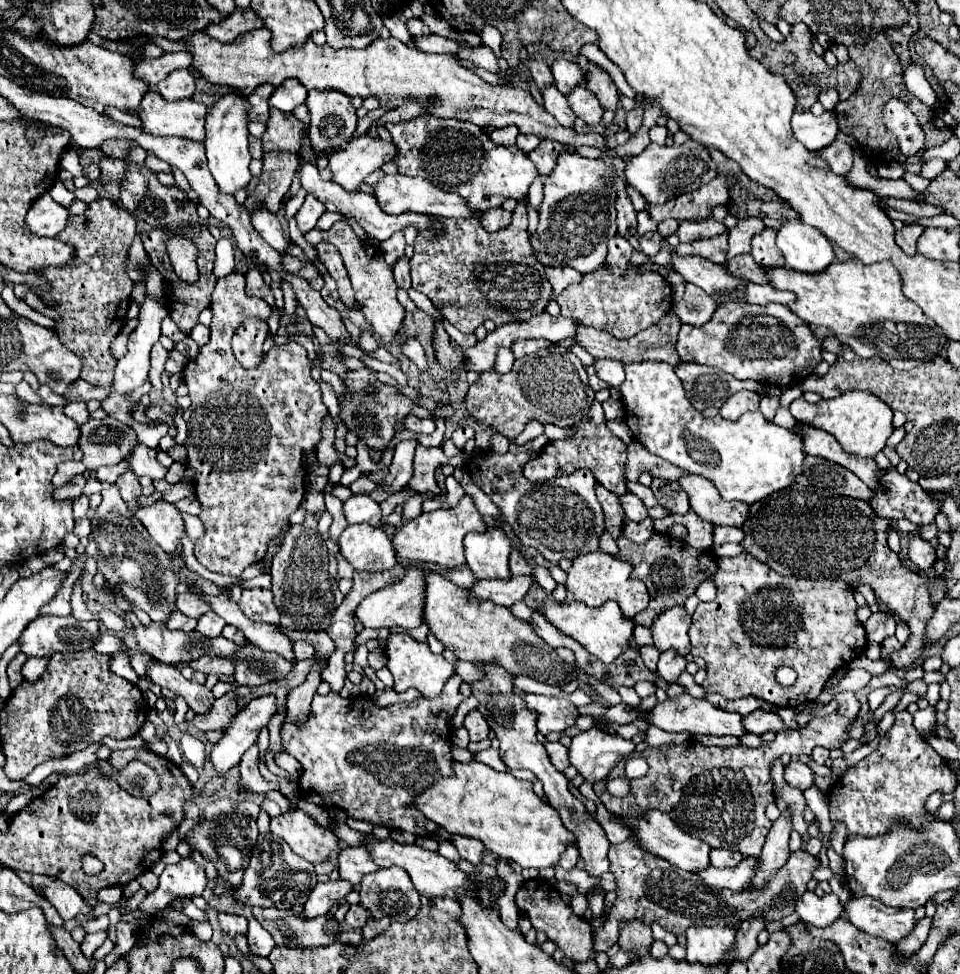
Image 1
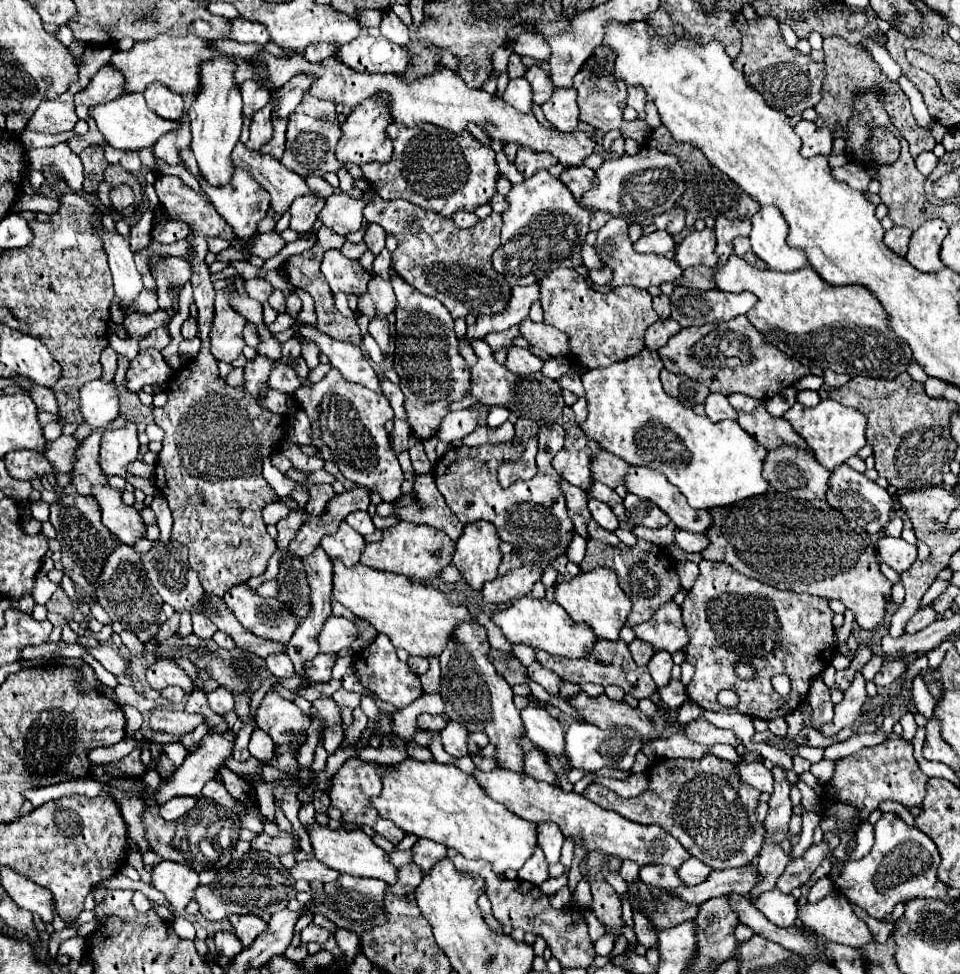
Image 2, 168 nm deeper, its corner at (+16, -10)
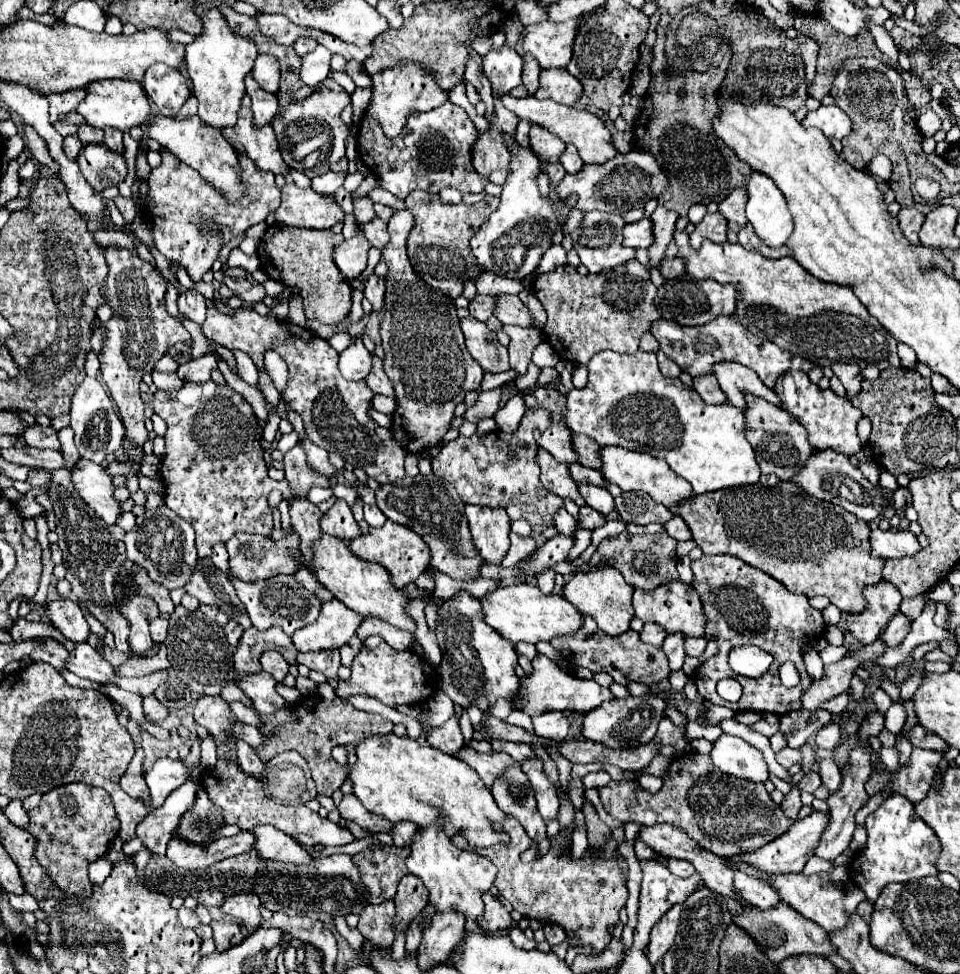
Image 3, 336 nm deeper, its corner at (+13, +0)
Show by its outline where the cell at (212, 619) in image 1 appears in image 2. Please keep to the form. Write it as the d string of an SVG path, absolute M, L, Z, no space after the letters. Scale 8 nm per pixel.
M192 615L192 623L194 623L194 635L198 635L200 639L210 639L216 631L216 625L208 619L204 619L204 615Z

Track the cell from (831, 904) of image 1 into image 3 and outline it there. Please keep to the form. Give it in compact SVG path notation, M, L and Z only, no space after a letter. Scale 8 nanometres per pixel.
M735 871L735 875L733 875L733 891L743 901L747 901L759 909L769 909L769 907L775 907L779 903L775 889L771 889L767 883L753 879L741 871Z

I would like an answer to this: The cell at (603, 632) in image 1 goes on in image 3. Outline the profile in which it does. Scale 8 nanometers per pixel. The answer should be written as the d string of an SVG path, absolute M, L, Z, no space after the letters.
M515 583L511 587L497 587L493 593L483 595L481 599L483 619L489 627L499 631L501 637L511 641L513 645L525 643L539 643L551 641L553 637L561 637L573 633L581 627L581 613L559 595L545 595L539 591L537 585L531 583Z

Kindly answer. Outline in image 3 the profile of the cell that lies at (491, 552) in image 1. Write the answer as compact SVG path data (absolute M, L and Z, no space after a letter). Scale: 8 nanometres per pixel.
M465 505L473 543L485 563L499 565L509 549L509 517L501 507L489 509L479 505Z

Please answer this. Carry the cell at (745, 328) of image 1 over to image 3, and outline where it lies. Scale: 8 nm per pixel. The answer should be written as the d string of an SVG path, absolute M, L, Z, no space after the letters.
M735 315L729 317L719 317L713 319L711 323L705 323L701 327L683 327L679 323L671 323L665 319L657 319L651 329L653 337L659 341L659 349L671 357L683 371L687 371L691 377L699 377L705 373L711 373L711 367L715 363L721 361L735 361L741 363L749 369L753 369L761 381L771 389L777 381L777 377L781 377L783 373L791 371L791 369L801 369L801 371L809 371L815 365L807 359L799 359L797 355L791 355L789 351L783 351L781 347L777 347L771 341L763 341L755 335L751 335L739 321Z

